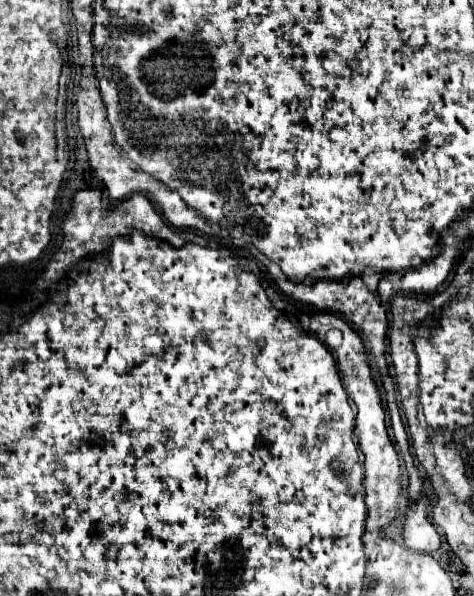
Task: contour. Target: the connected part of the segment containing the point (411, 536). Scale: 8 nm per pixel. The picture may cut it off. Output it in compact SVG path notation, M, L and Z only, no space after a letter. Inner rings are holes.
M425 499L411 503L411 507L405 511L403 541L409 549L417 549L417 551L425 551L425 553L437 551L441 547L441 535L437 533L435 525L427 519L427 501Z

